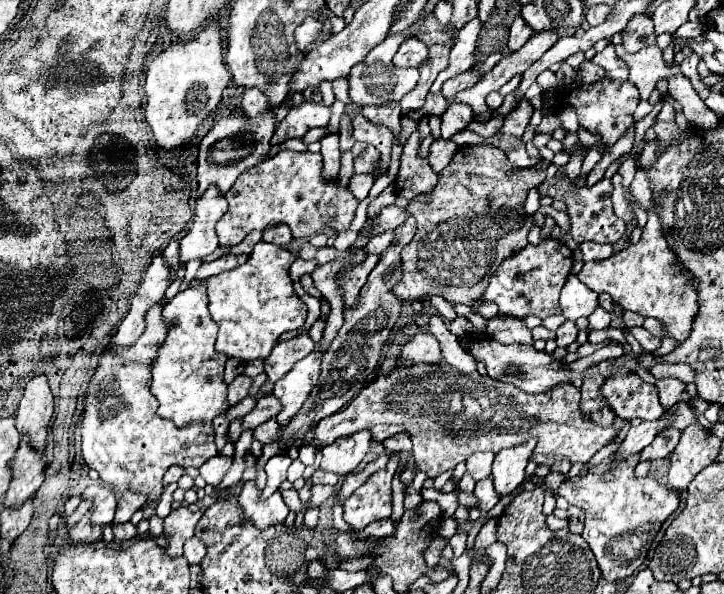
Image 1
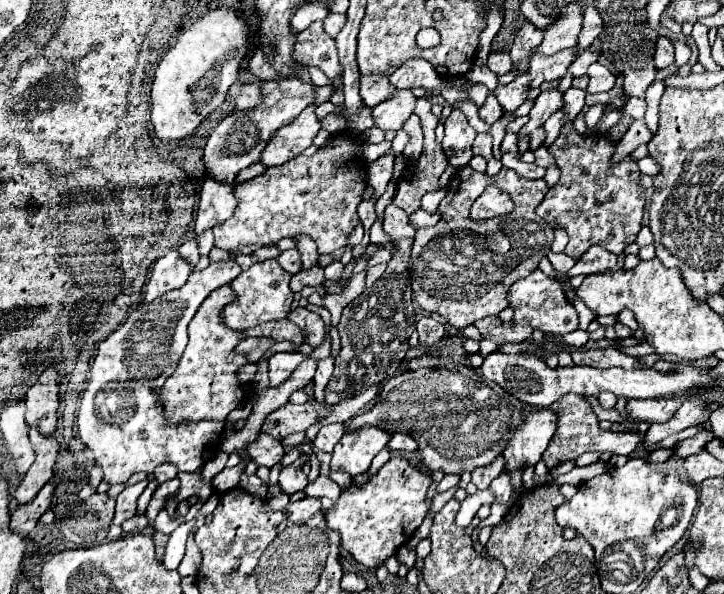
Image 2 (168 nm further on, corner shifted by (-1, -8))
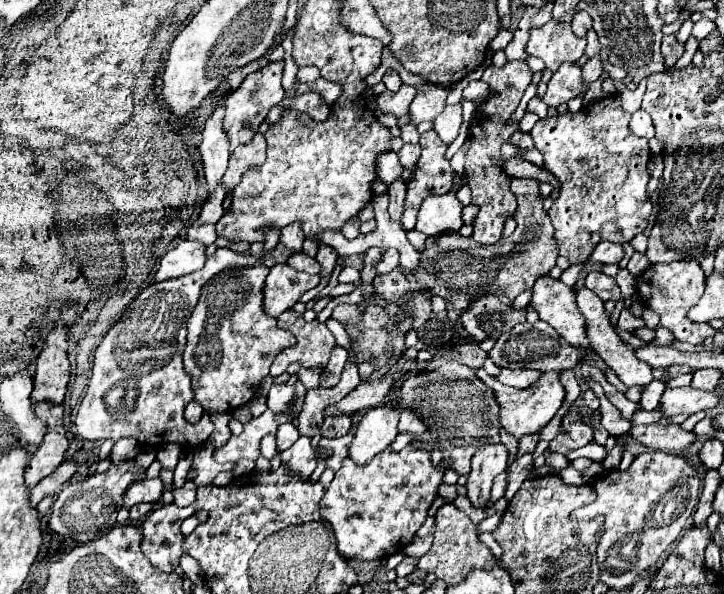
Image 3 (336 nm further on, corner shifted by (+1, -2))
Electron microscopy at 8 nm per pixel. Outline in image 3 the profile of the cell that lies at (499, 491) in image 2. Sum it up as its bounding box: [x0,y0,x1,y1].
[505,454,533,500]

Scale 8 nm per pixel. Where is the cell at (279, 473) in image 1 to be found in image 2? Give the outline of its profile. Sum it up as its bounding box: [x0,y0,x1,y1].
[279,452,309,494]

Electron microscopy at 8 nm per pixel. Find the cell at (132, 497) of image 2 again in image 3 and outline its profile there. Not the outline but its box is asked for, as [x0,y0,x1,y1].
[123,478,163,508]

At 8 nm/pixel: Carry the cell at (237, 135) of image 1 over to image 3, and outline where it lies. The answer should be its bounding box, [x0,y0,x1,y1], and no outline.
[223,62,285,152]

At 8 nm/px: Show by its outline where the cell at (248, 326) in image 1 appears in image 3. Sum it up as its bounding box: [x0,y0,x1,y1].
[263,264,319,316]

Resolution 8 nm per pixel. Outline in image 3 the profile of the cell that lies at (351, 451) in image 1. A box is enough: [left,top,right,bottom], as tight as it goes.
[349,406,399,466]

